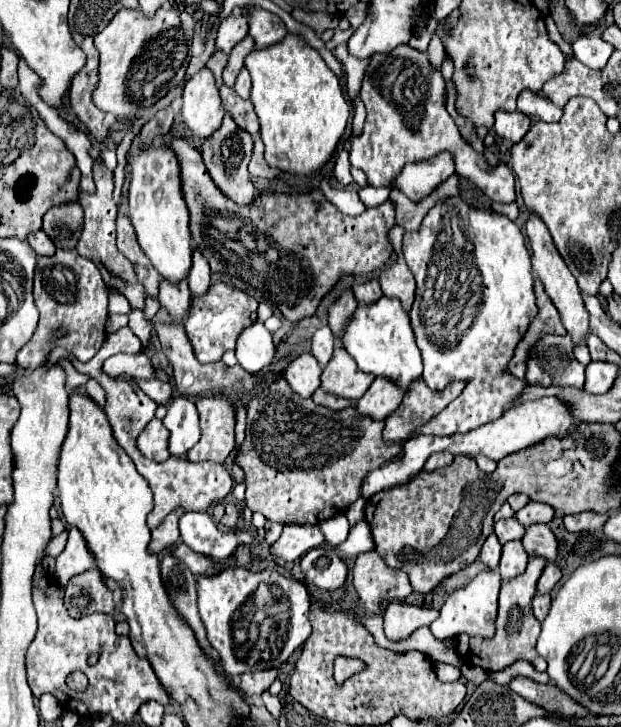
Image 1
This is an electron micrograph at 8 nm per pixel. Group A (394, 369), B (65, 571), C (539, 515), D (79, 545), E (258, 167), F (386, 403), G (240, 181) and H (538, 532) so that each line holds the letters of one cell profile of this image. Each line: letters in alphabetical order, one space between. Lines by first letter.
A
B D
C
E
F
G
H

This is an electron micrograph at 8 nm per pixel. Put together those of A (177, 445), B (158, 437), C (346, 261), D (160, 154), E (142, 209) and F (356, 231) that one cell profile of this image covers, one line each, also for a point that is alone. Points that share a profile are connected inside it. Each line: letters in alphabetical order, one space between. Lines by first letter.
A
B
C F
D E

